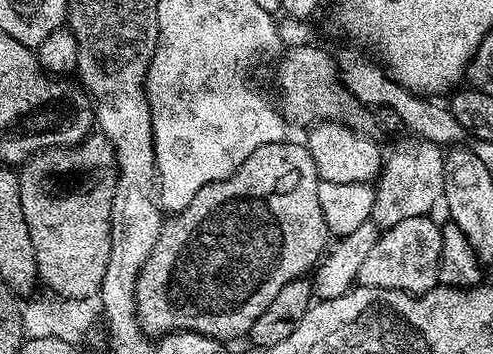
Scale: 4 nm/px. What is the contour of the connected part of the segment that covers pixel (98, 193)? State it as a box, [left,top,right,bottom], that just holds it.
[18,131,119,300]

